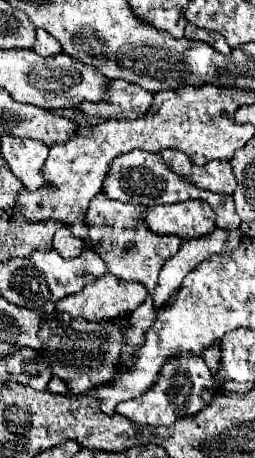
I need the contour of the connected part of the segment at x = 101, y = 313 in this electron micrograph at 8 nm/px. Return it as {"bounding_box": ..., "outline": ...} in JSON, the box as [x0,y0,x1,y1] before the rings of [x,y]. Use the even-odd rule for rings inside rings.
{"bounding_box":[56,273,146,321],"outline":[[[104,273],[100,275],[94,283],[86,285],[82,291],[74,293],[74,295],[68,295],[66,299],[60,299],[56,303],[56,309],[58,311],[64,311],[68,313],[70,317],[84,317],[84,319],[90,319],[90,321],[98,321],[98,319],[114,319],[122,313],[130,313],[134,311],[134,307],[138,307],[144,299],[146,299],[146,287],[138,281],[126,281],[126,279],[120,279],[112,273]]]}

